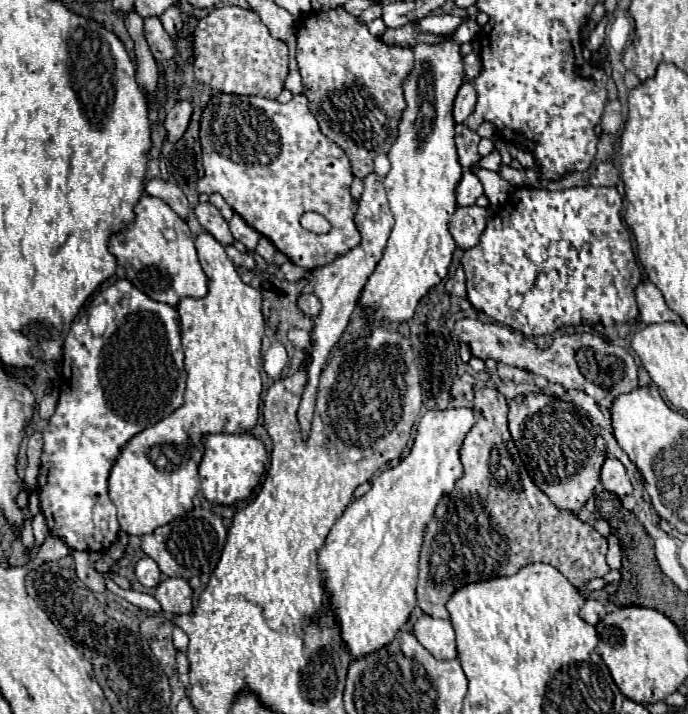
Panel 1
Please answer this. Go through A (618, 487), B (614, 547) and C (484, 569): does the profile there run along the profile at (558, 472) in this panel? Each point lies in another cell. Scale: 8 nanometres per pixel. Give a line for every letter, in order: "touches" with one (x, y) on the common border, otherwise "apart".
A: touches (600, 471)
B: apart
C: touches (527, 470)

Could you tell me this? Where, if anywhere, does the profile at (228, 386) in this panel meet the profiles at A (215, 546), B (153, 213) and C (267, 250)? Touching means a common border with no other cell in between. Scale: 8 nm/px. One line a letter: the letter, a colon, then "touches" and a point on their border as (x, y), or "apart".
A: touches (168, 521)
B: touches (203, 271)
C: apart

